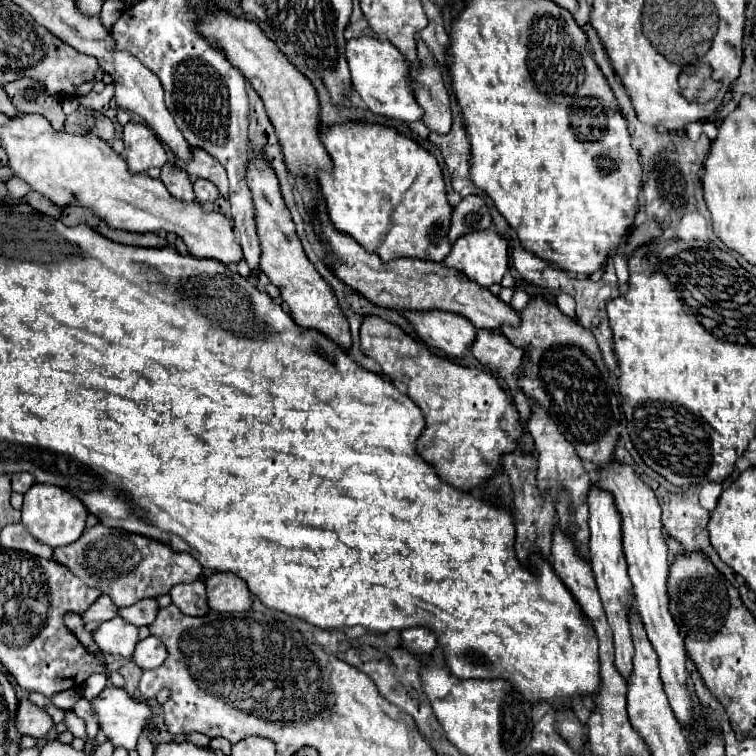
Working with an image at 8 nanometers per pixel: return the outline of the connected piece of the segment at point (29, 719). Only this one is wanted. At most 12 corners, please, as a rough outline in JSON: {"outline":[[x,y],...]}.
{"outline":[[21,700],[17,728],[45,738],[53,720],[31,700]]}

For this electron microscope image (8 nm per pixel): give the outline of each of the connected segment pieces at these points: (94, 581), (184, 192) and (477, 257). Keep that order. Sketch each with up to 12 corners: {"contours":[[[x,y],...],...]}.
{"contours":[[[103,524],[55,548],[119,608],[203,580],[159,540]],[[175,158],[163,164],[159,180],[175,198],[195,200],[189,174]],[[491,230],[453,242],[443,262],[489,288],[507,272],[507,242]]]}

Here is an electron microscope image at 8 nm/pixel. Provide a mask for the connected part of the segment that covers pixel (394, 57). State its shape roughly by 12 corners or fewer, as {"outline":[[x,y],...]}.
{"outline":[[371,36],[345,46],[353,88],[373,114],[421,120],[411,66]]}

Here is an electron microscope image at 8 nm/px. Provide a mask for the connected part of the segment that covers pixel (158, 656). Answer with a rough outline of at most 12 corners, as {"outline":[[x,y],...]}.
{"outline":[[157,636],[141,640],[133,662],[157,668],[167,658],[167,648]]}

